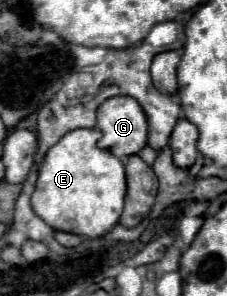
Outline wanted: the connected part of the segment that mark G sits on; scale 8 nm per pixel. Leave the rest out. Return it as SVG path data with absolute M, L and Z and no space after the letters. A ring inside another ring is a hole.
M134 97L106 99L98 107L96 129L102 131L98 147L108 149L116 157L136 155L148 143L148 121Z

